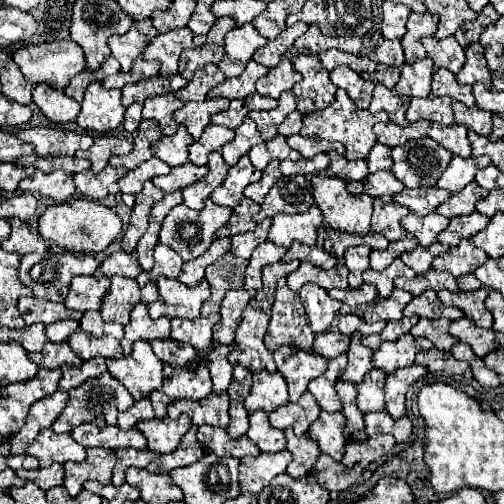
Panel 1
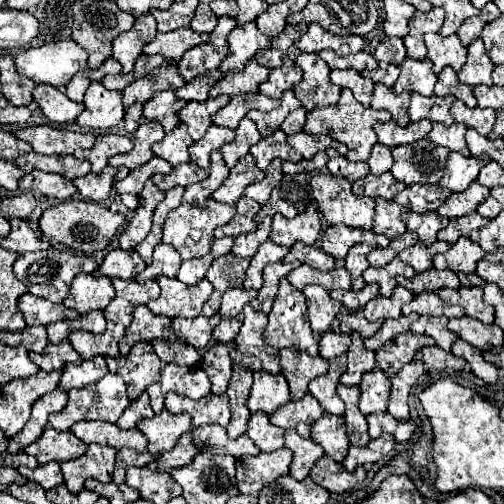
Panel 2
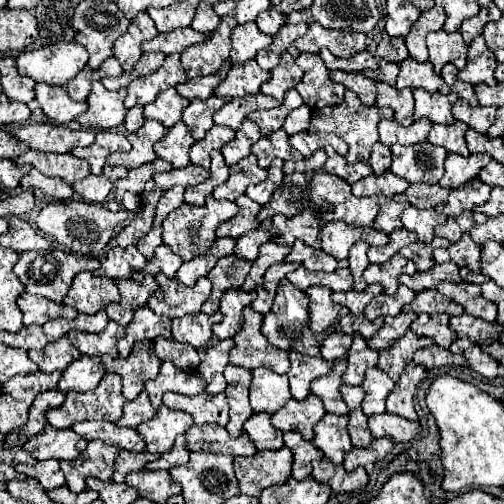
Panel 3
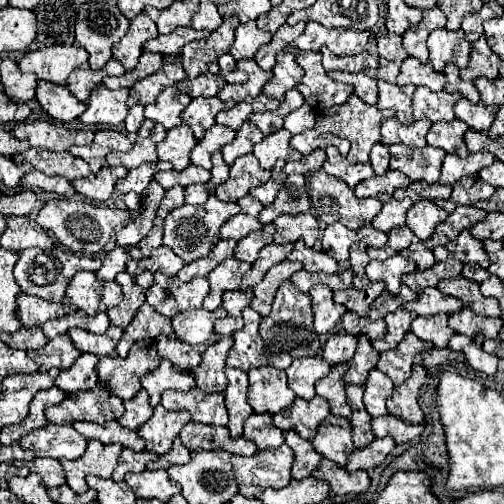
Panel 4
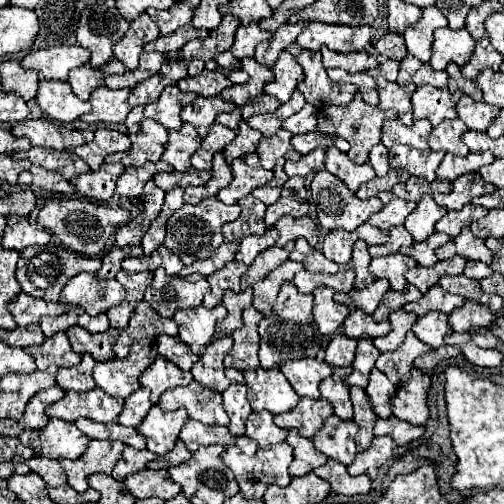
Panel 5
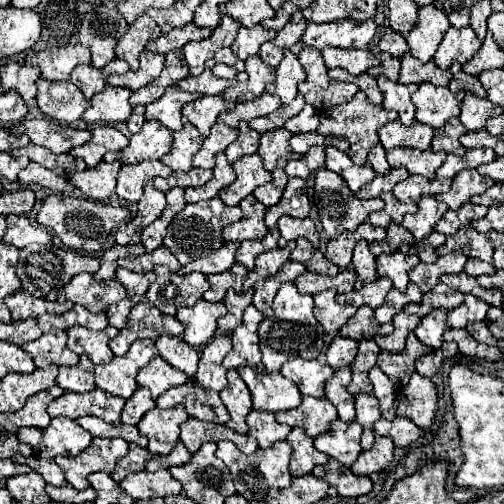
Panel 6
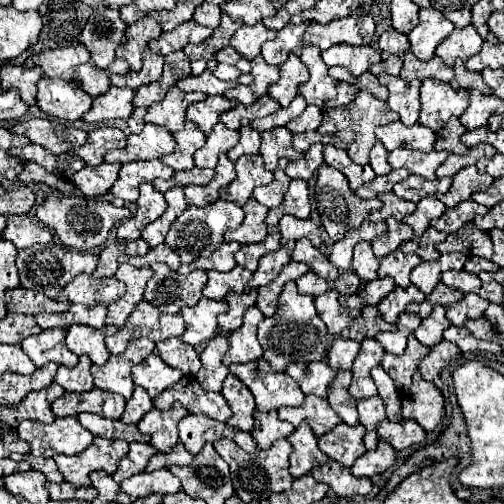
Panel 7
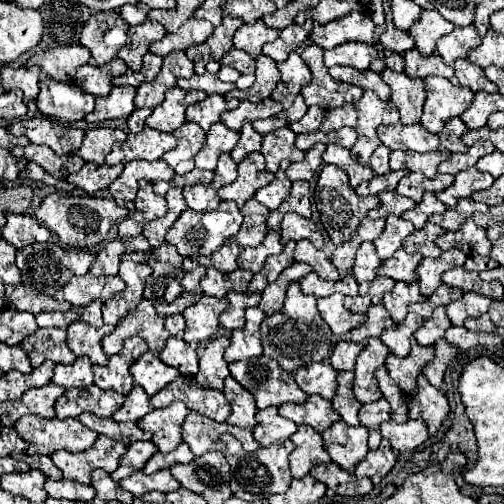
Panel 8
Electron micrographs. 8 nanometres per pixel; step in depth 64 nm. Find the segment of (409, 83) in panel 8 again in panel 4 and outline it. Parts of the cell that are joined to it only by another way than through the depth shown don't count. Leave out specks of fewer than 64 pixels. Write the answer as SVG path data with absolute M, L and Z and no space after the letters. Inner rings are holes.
M378 80L378 108L386 110L386 108L394 108L396 110L396 118L402 124L412 124L414 116L412 116L412 92L416 86L408 84L408 86L398 86L398 84L390 84L384 80Z

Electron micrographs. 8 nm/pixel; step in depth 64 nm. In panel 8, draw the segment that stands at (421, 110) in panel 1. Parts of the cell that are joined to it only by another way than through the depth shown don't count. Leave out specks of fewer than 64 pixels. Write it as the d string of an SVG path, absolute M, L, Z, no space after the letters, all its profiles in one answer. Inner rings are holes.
M428 76L424 78L424 82L428 98L424 104L424 114L420 124L428 132L438 134L452 116L460 116L472 104L474 92L464 86L454 86L446 78Z

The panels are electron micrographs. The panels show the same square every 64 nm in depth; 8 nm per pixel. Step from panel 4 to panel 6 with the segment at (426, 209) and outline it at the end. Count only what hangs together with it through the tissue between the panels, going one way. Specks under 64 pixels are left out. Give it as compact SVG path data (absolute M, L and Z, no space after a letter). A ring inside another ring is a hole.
M424 196L418 202L418 212L404 216L402 226L408 228L416 240L422 240L434 230L436 222L442 218L446 210L448 206L444 202L438 202L434 196Z

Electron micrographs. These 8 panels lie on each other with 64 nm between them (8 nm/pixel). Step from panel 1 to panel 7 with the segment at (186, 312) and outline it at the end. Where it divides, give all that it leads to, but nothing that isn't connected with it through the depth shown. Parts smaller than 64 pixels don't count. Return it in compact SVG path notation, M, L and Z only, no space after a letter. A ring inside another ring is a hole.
M150 264L154 276L148 280L144 298L156 304L164 314L178 314L184 306L194 306L202 298L202 286L206 284L206 272L194 270L190 274L178 274L166 264Z

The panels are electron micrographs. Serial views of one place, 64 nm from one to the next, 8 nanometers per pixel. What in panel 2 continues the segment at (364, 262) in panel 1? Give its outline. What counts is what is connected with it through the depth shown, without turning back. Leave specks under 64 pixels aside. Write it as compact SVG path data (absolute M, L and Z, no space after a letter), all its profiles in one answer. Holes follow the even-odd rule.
M356 244L356 246L350 248L350 252L346 256L346 270L352 276L352 290L360 290L360 288L366 286L366 282L362 278L362 272L370 266L368 260L366 260L366 254L370 250L372 248L368 244Z

